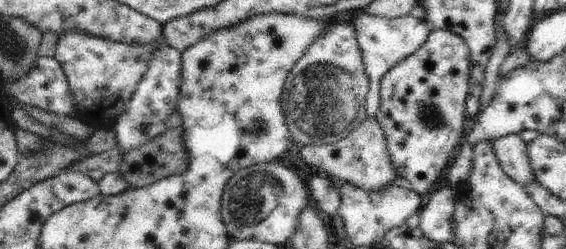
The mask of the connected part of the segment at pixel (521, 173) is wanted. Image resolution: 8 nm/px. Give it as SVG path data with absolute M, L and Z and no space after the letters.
M519 134L508 135L492 143L495 155L504 174L516 184L526 188L535 181L529 165L528 144Z

